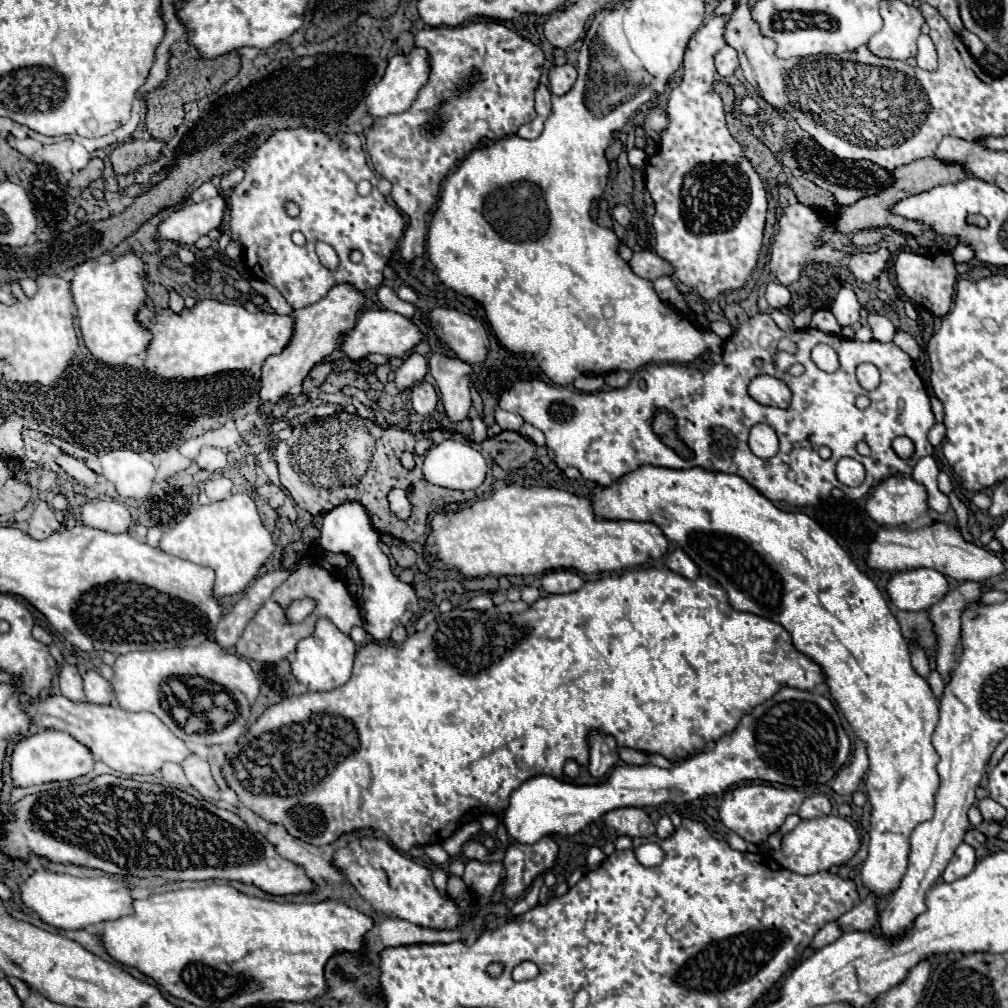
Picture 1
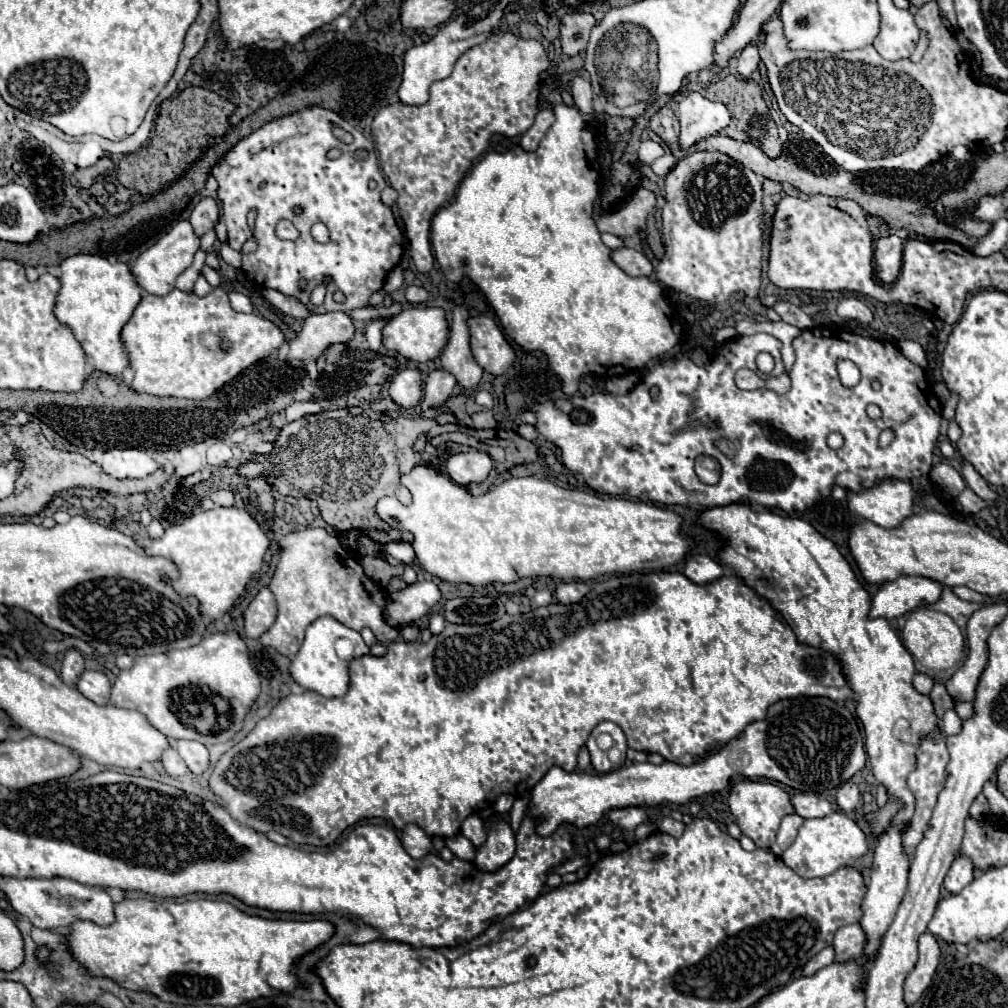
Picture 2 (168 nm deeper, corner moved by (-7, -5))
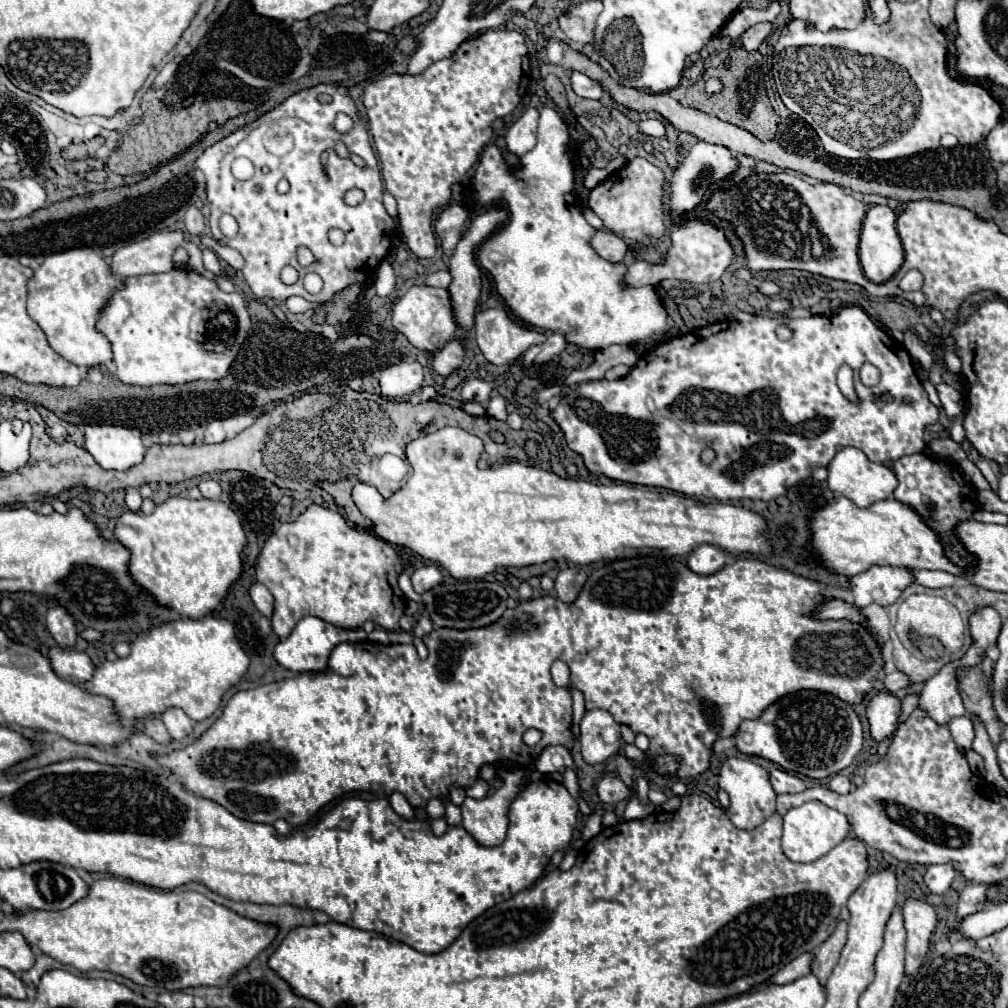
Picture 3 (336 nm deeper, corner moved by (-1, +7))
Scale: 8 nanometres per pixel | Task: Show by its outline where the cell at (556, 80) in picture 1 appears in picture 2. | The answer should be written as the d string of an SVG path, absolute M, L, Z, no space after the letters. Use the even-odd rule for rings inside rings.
M575 76L571 82L571 94L581 112L585 114L593 112L593 90L591 90L591 84L587 84L587 80L583 80L581 76Z

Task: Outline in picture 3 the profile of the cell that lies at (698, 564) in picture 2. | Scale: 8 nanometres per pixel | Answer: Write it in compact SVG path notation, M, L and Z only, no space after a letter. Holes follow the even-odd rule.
M701 544L687 556L687 566L695 574L713 574L725 566L725 552L713 544Z

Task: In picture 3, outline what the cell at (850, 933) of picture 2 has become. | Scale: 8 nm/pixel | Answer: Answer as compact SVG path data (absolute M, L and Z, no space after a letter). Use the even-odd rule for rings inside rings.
M837 922L833 934L815 950L815 960L813 960L813 966L811 966L811 972L819 978L821 984L827 982L831 970L835 968L837 960L839 960L839 954L843 950L847 942L847 922Z

